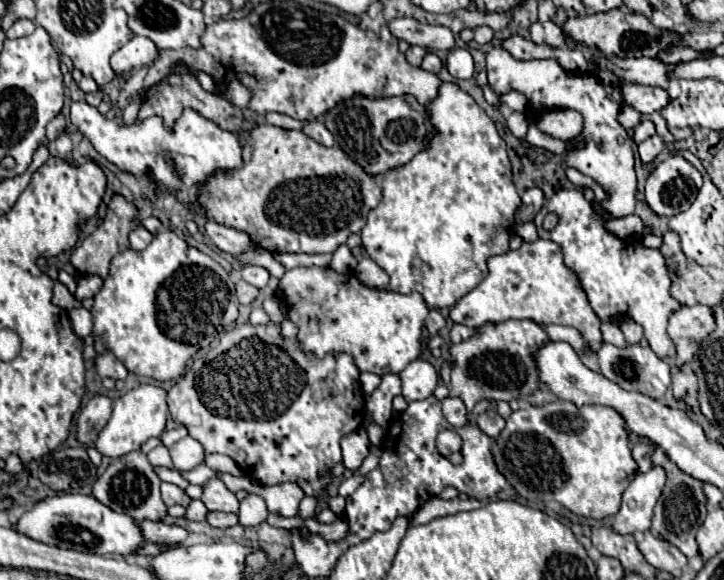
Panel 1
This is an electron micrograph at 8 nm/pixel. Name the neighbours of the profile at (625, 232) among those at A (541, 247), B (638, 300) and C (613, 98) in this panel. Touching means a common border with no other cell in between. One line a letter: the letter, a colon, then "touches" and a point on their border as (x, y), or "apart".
A: apart
B: touches (617, 235)
C: touches (621, 216)

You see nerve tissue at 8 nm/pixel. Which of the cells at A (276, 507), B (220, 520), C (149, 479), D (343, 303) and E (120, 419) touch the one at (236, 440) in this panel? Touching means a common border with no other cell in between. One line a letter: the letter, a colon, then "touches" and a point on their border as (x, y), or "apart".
A: touches (277, 484)
B: apart
C: apart
D: touches (327, 353)
E: touches (167, 404)

